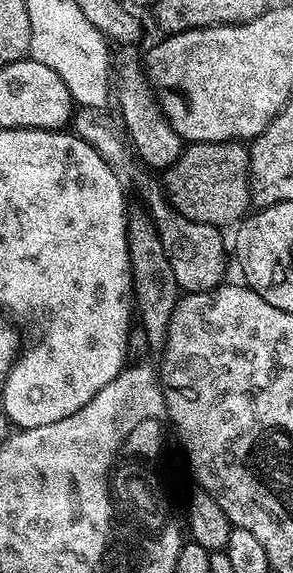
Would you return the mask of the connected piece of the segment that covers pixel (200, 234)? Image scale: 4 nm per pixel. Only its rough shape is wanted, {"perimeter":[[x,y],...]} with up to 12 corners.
{"perimeter":[[159,180],[140,193],[179,288],[215,289],[224,237],[182,216]]}

